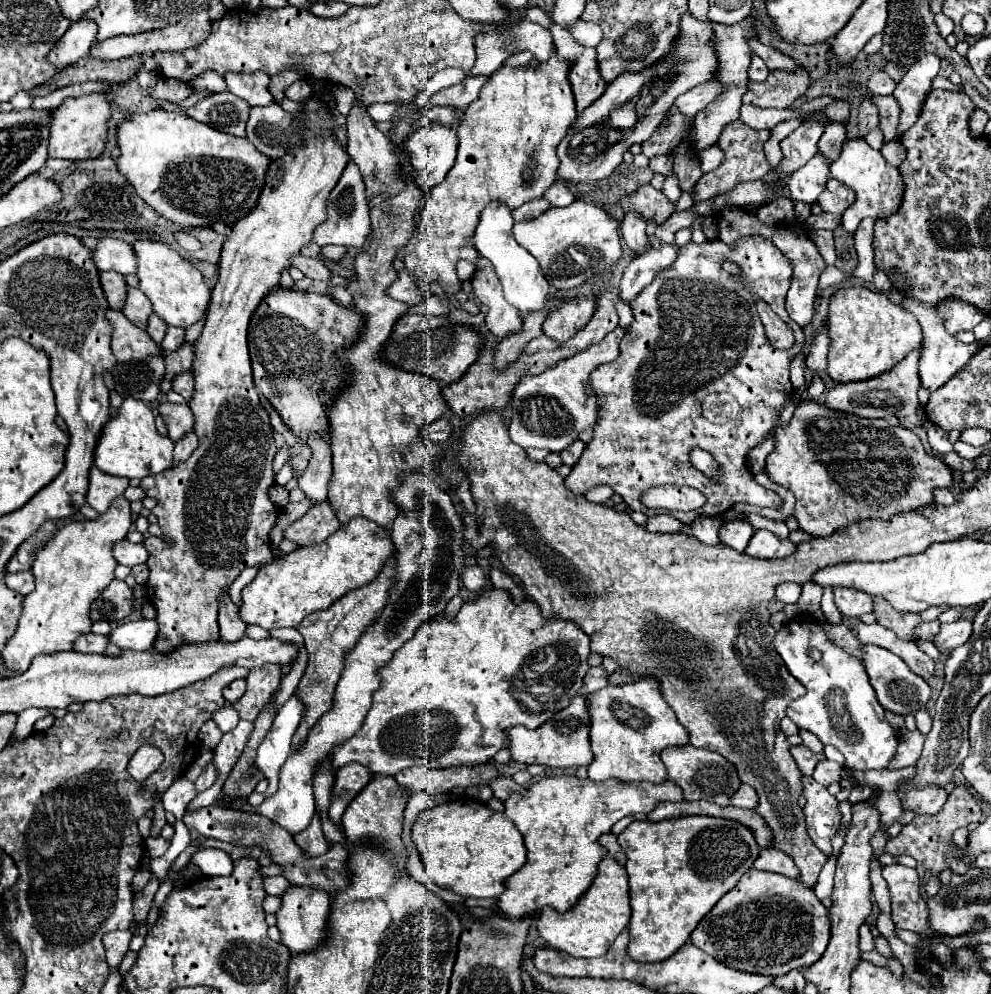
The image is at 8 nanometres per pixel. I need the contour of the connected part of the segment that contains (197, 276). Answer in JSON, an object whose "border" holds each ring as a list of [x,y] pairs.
{"border":[[[136,241],[134,251],[138,255],[138,279],[140,291],[152,301],[154,311],[174,327],[190,327],[200,321],[210,303],[210,287],[204,281],[204,275],[190,263],[184,261],[174,249],[156,241]]]}

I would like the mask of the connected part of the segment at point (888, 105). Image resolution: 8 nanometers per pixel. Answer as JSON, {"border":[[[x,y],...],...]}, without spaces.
{"border":[[[876,95],[874,97],[874,103],[876,107],[880,109],[880,129],[884,133],[884,141],[890,141],[890,139],[896,139],[896,125],[898,125],[898,115],[900,115],[900,109],[898,109],[898,103],[894,101],[892,95]]]}

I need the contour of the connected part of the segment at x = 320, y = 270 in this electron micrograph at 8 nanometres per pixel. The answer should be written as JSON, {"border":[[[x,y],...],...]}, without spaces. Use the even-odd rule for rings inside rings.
{"border":[[[296,255],[294,261],[292,261],[296,269],[300,269],[306,277],[310,279],[316,279],[316,281],[324,281],[324,283],[330,283],[330,271],[328,267],[322,263],[322,261],[316,261],[316,259],[310,259],[310,257],[302,257],[302,255]]]}

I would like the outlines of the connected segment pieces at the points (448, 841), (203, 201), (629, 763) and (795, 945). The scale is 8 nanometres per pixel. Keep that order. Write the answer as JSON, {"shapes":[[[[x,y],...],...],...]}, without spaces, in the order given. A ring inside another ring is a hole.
{"shapes":[[[[450,801],[420,811],[412,825],[416,843],[430,879],[462,897],[496,899],[504,881],[526,863],[526,849],[520,831],[504,813],[496,813],[480,801]]],[[[162,109],[132,115],[130,119],[126,119],[118,129],[118,147],[122,151],[118,159],[120,173],[132,183],[136,193],[148,205],[152,205],[160,215],[180,227],[210,227],[214,223],[232,227],[234,223],[238,223],[258,203],[264,175],[270,165],[270,159],[258,153],[258,149],[254,149],[250,141],[216,131],[214,127],[198,123],[184,113],[168,113]]],[[[650,677],[636,683],[614,687],[608,685],[590,695],[590,741],[594,761],[588,765],[588,777],[592,781],[618,779],[624,783],[666,781],[666,769],[660,761],[660,753],[666,747],[682,747],[690,743],[686,729],[678,723],[674,711],[658,691],[658,683]]],[[[750,869],[690,935],[692,943],[730,969],[784,975],[816,963],[830,941],[828,909],[800,879]]]]}

